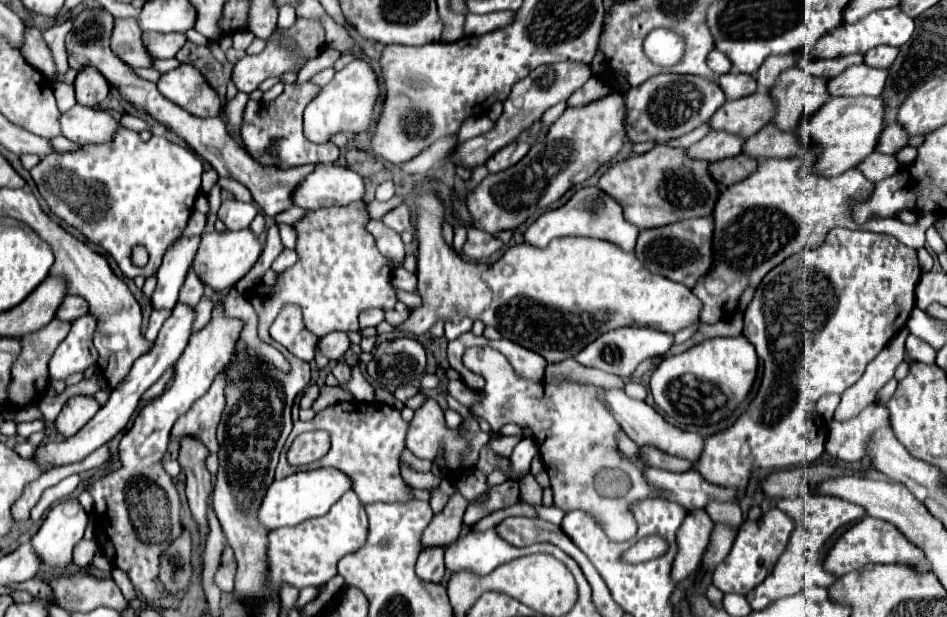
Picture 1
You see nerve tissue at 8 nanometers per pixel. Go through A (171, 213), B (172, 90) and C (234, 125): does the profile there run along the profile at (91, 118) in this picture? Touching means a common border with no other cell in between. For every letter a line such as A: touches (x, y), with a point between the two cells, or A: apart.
A: touches (105, 143)
B: apart
C: apart

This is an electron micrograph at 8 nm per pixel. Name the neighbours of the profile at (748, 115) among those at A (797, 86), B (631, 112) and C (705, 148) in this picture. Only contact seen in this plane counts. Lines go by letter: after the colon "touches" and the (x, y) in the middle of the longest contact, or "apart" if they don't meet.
A: touches (775, 101)
B: touches (718, 109)
C: touches (730, 132)

